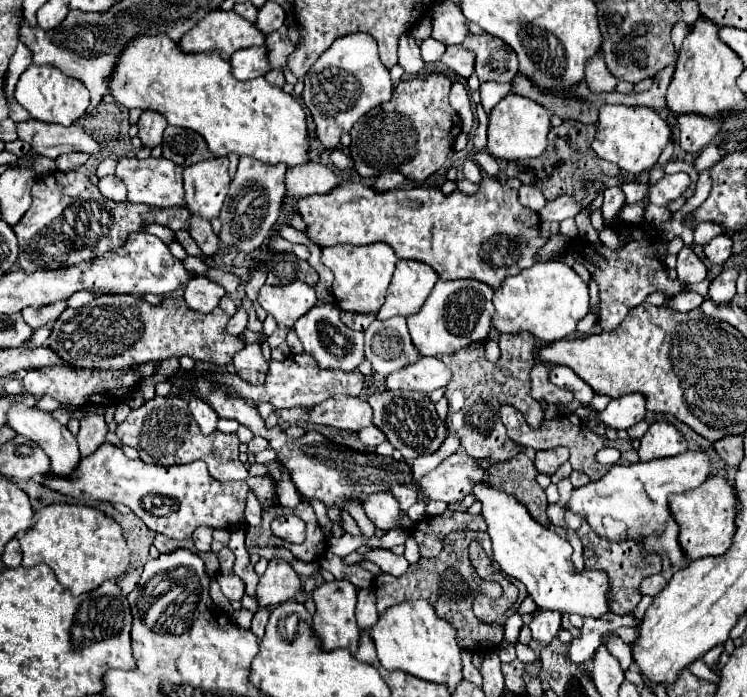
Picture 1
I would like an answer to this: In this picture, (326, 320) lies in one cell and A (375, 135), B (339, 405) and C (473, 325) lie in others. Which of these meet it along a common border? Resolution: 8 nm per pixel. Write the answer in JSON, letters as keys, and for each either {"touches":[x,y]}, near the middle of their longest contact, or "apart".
{"A":"apart","B":"apart","C":"apart"}

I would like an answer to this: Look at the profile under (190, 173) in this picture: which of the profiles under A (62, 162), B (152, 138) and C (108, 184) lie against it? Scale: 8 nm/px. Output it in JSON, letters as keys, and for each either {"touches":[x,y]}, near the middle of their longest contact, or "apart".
{"A":"apart","B":"apart","C":"apart"}

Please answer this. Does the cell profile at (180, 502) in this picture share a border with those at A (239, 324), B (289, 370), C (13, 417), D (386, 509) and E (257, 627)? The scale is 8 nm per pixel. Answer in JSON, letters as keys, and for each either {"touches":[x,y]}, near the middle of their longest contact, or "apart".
{"A":"apart","B":"apart","C":{"touches":[67,474]},"D":"apart","E":"apart"}

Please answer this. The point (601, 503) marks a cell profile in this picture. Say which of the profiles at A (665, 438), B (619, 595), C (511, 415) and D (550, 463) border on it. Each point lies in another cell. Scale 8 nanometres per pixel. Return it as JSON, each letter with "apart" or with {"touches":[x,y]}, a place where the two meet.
{"A":{"touches":[663,457]},"B":{"touches":[626,539]},"C":{"touches":[601,476]},"D":"apart"}

